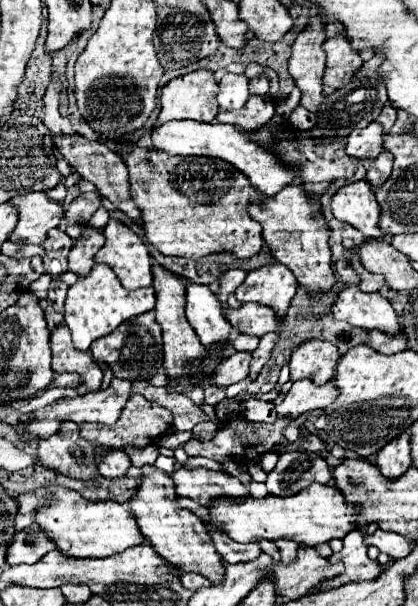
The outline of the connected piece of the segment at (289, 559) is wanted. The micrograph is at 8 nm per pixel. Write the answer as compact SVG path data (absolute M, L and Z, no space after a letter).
M287 539L275 541L275 543L277 543L277 547L281 549L281 563L293 563L295 557L297 557L299 545L295 545L295 541L287 541Z

